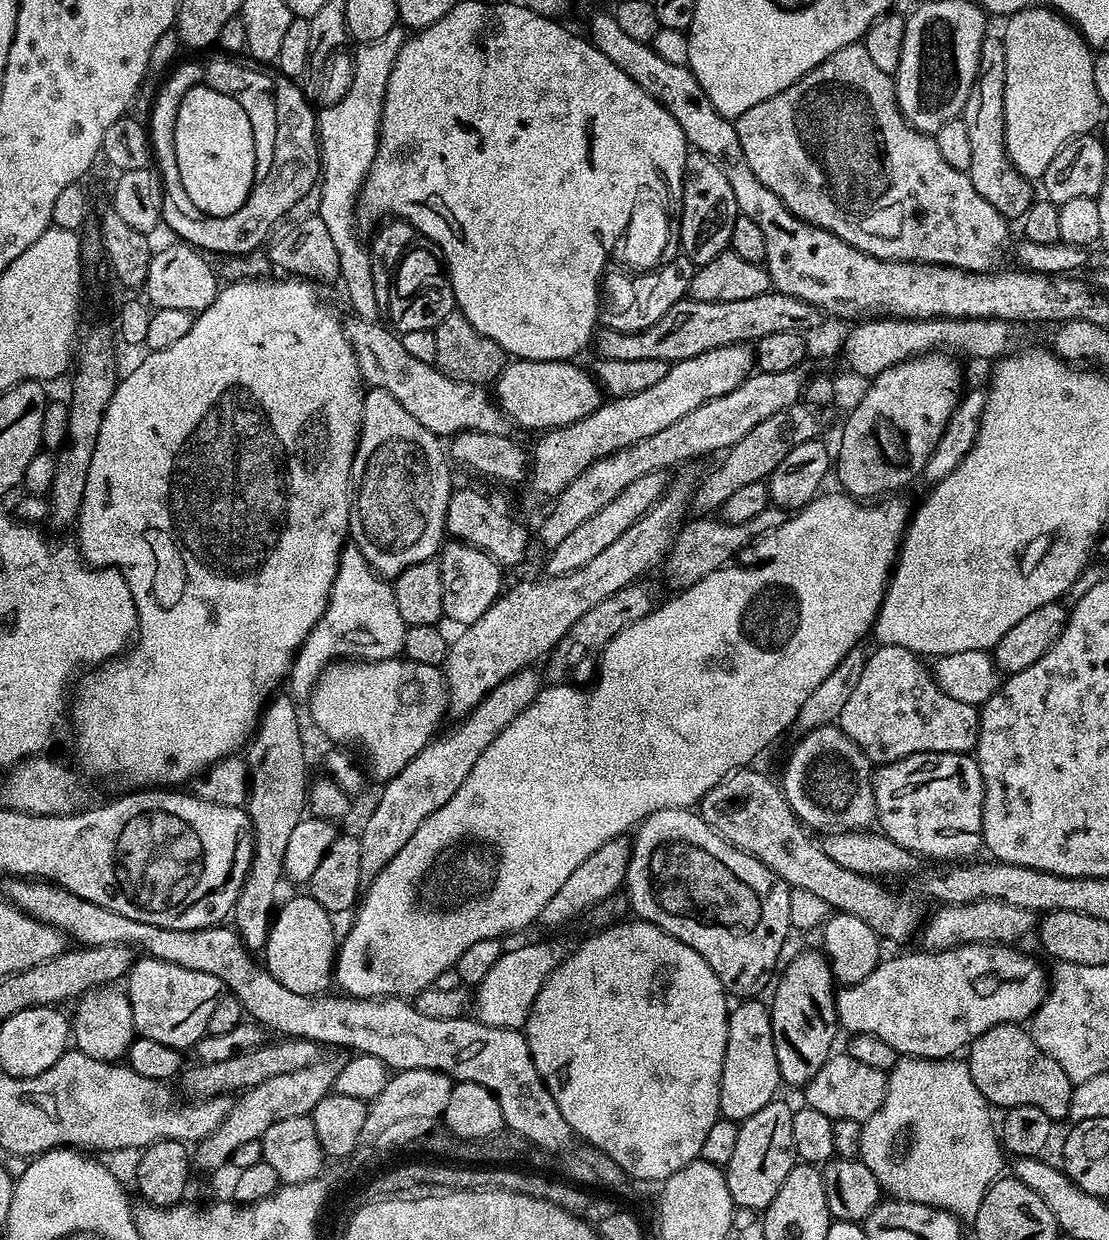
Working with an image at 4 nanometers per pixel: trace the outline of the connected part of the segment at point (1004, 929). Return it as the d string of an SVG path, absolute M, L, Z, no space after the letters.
M979 900L969 904L942 904L937 912L923 925L923 947L929 952L941 952L963 944L1015 945L1023 936L1033 935L1038 924L1037 913L1022 906L1010 906L1001 900Z

